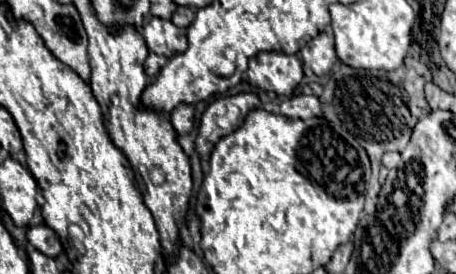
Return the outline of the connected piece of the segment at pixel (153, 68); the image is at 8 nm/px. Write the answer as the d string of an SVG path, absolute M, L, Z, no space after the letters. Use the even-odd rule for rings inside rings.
M149 52L149 56L147 56L143 68L145 68L145 74L149 74L151 78L155 78L165 64L167 64L167 58L165 58L165 56L159 56L159 54Z

